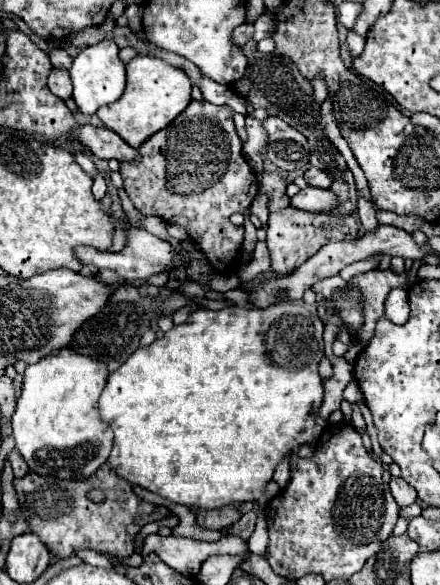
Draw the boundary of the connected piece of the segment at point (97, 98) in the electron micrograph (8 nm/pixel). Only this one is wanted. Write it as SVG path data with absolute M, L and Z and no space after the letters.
M104 21L100 25L104 29L104 39L92 47L86 47L72 63L72 67L68 69L70 79L72 79L72 99L76 101L78 109L82 113L96 113L98 107L114 103L122 93L124 93L124 83L126 83L126 71L124 71L124 63L118 59L118 47L112 39L112 31L115 25L110 21Z

